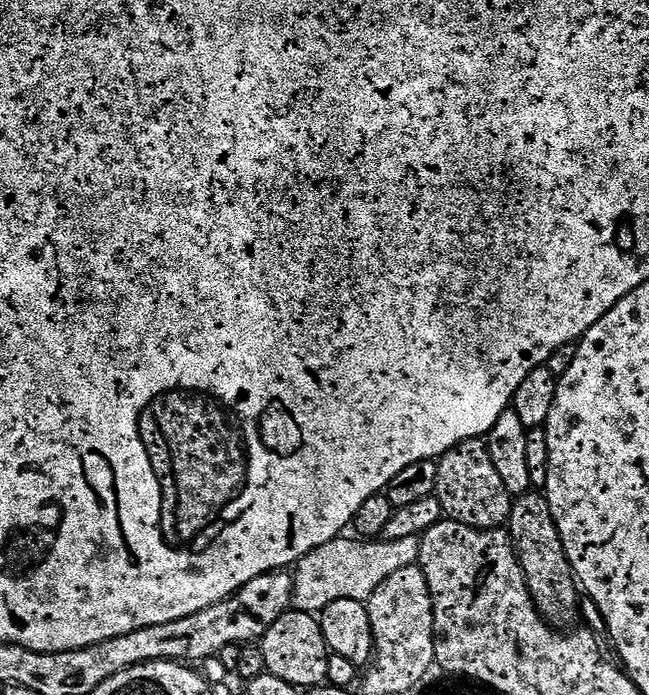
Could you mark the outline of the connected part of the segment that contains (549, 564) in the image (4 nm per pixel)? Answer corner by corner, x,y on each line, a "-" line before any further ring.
551,515
532,516
525,522
524,529
520,532
518,559
536,611
557,630
575,629
576,619
580,616
582,592
576,583
576,577
572,574
572,568
568,564
560,535
556,525
552,523

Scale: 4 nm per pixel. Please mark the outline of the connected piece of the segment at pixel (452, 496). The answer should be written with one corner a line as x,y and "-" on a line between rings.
468,441
441,456
437,463
436,499
443,507
443,513
456,523
480,531
493,531
507,522
514,500
503,482
497,463
481,446
479,441

